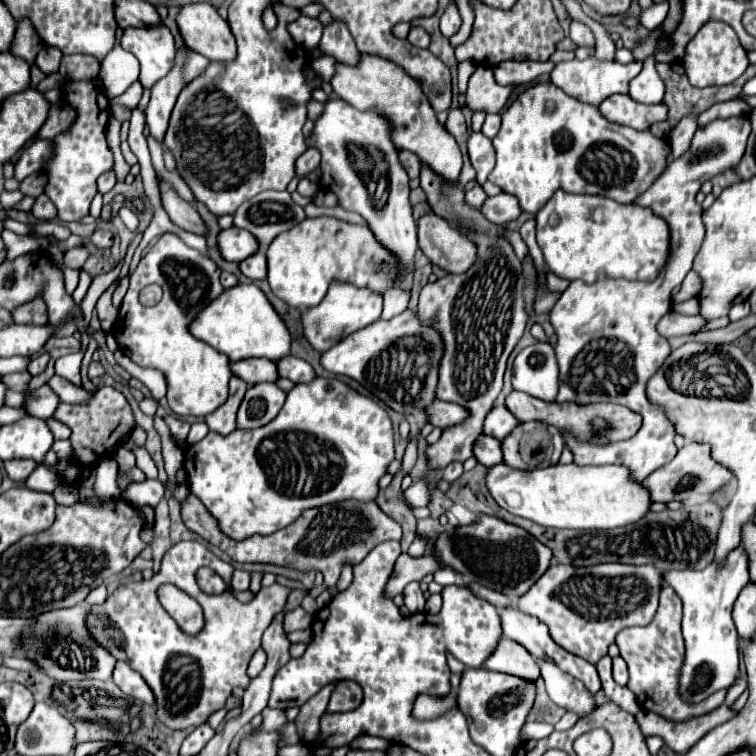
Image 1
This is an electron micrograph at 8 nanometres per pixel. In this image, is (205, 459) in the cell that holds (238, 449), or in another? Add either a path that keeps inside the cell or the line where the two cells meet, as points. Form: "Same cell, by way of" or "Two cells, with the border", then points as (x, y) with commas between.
Same cell, by way of (207, 453)

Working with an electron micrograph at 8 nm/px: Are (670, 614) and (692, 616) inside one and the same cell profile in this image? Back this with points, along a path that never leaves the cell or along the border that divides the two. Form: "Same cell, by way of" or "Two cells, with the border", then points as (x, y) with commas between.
Two cells, with the border (665, 585), (671, 586), (675, 590), (675, 593), (681, 598), (683, 606), (681, 629), (685, 644), (685, 658), (679, 673), (680, 695)

